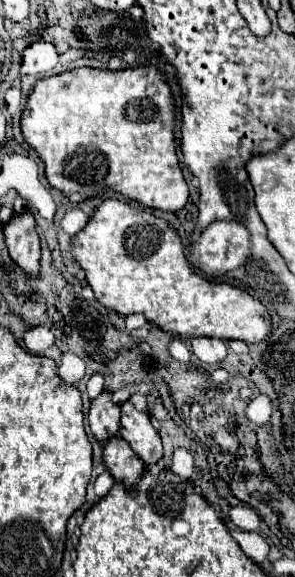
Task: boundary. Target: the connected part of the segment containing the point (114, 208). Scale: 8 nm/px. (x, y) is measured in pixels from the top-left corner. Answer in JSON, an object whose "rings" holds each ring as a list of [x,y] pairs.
{"rings":[[[105,199],[87,227],[73,237],[73,257],[83,267],[87,283],[91,285],[97,301],[103,307],[115,309],[121,315],[143,313],[147,321],[159,325],[163,331],[179,333],[181,337],[217,337],[223,341],[241,339],[245,343],[259,343],[271,331],[271,317],[267,307],[253,299],[247,291],[231,285],[217,283],[195,273],[185,259],[185,247],[175,227],[163,223],[153,213],[133,207],[119,199]]]}

